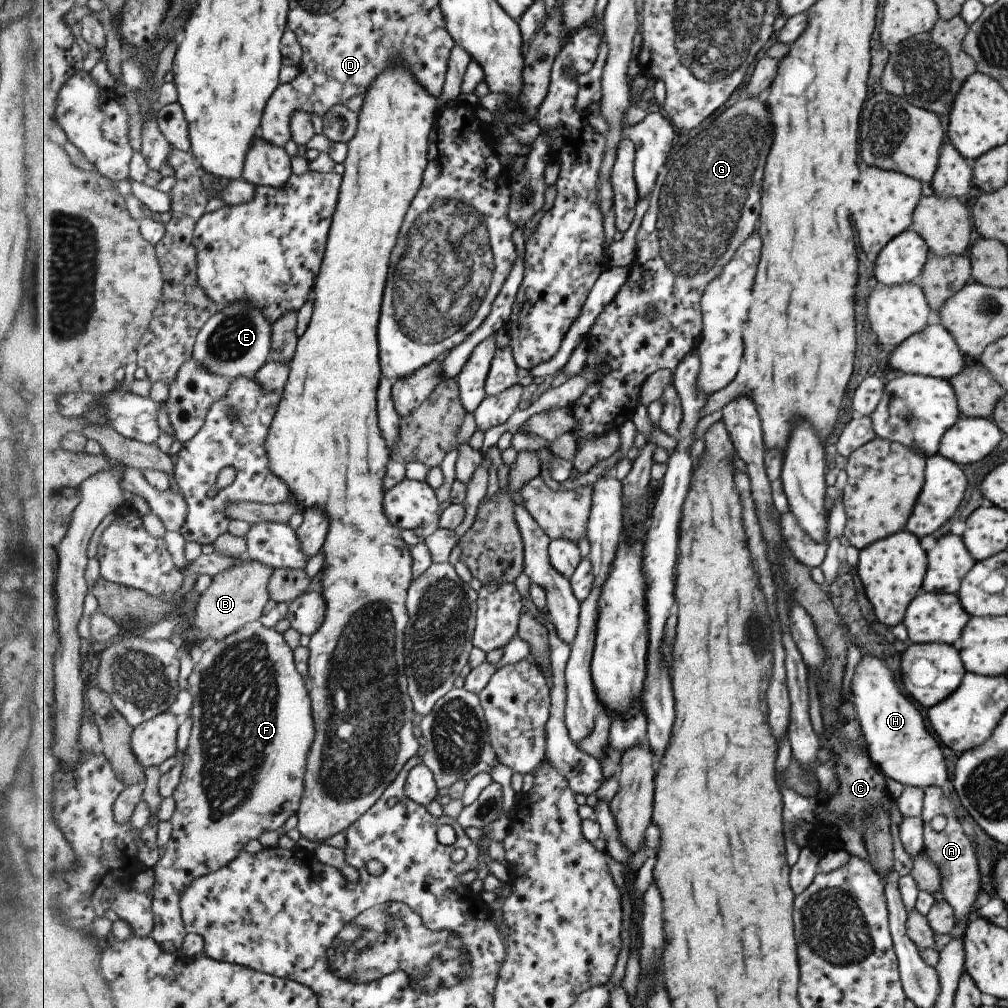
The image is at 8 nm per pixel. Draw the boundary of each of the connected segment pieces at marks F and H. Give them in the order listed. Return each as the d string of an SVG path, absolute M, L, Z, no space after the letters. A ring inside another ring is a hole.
M260 620L253 621L251 624L239 629L231 636L224 638L223 641L217 641L208 650L206 650L199 661L193 666L192 672L188 678L188 690L193 695L194 703L190 712L193 720L190 738L184 756L184 771L181 782L173 796L175 800L175 810L171 817L173 826L171 838L165 845L166 850L162 857L153 866L156 882L153 886L153 912L155 915L155 924L150 934L164 951L170 953L181 953L184 945L185 937L189 932L185 928L182 918L182 910L180 905L180 894L192 885L196 878L205 876L213 871L222 869L243 852L245 844L249 844L251 840L259 838L263 832L268 830L279 830L293 814L297 814L301 806L301 801L305 790L305 775L308 772L308 758L312 752L312 744L316 740L316 720L312 709L312 696L307 690L305 677L299 672L296 665L295 650L289 648L287 640L283 638L283 634L276 628L270 629L266 627Z
M863 656L855 667L862 665L861 672L853 674L850 680L852 703L860 721L860 732L864 737L866 753L873 767L885 777L896 780L904 787L923 788L938 786L945 796L952 792L952 781L947 780L941 744L931 731L925 730L921 714L895 686L891 672L881 660Z

